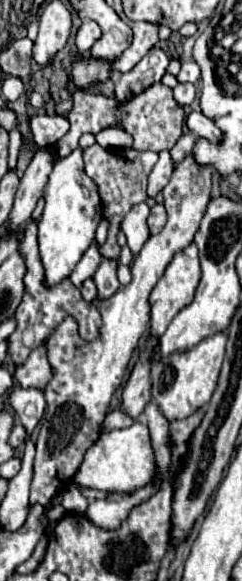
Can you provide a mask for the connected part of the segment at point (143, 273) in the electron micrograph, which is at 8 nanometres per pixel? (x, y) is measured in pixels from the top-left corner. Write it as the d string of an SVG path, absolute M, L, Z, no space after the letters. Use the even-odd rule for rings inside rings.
M191 155L175 165L171 181L163 187L163 203L169 215L167 225L161 229L161 233L151 235L139 255L133 259L131 283L123 289L119 287L113 297L99 301L97 307L103 317L99 337L93 341L83 341L77 333L77 323L71 317L65 319L49 337L47 359L49 365L53 365L53 377L43 391L47 407L35 443L37 455L33 461L33 479L29 493L31 505L51 505L51 499L71 483L85 451L99 439L101 423L107 415L111 395L121 385L127 363L139 339L149 329L149 293L161 279L173 255L193 243L193 235L199 229L199 221L209 203L211 175L213 169L197 165Z

